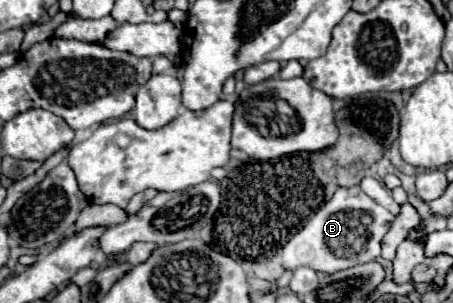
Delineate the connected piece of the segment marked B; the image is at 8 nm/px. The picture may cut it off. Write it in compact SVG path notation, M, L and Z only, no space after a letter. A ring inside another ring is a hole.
M340 187L334 197L282 247L282 265L292 271L298 267L310 267L320 273L334 273L354 267L354 263L376 259L380 255L380 241L392 221L394 215L368 197L360 187Z

